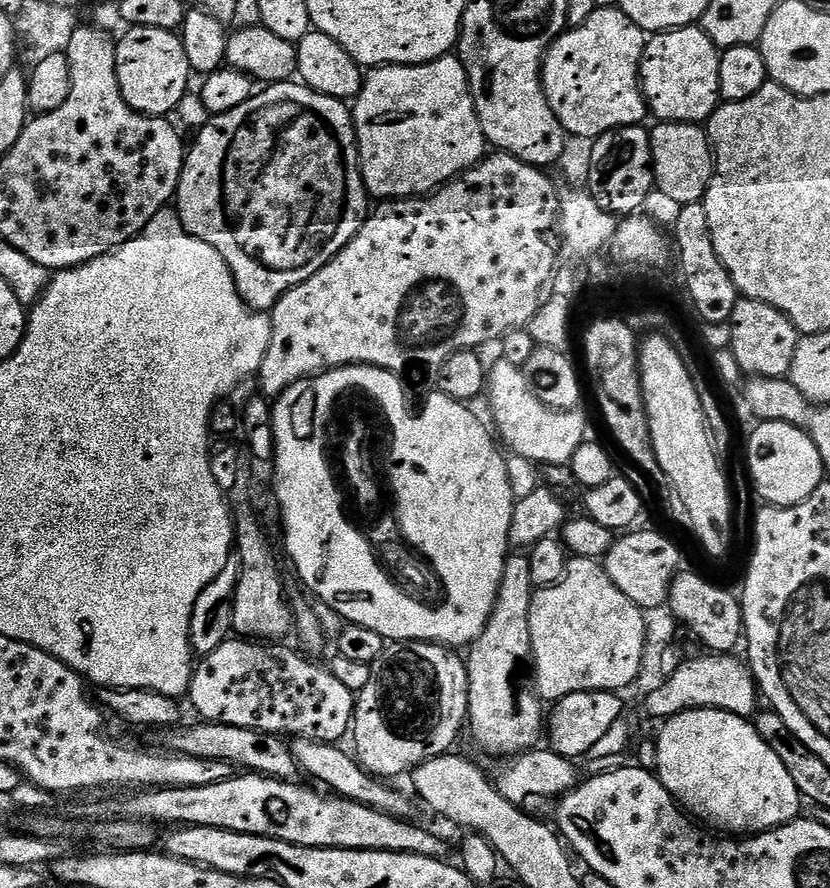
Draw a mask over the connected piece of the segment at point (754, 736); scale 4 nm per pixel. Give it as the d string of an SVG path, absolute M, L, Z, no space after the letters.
M699 708L679 712L665 721L661 728L656 736L656 775L677 803L697 821L702 820L700 822L707 827L726 830L728 834L755 834L780 828L801 815L802 797L794 778L779 761L778 754L762 741L755 725L747 717L713 708Z

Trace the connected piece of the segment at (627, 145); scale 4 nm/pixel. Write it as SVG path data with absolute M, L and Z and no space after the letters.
M647 127L615 128L613 132L595 137L586 191L602 210L617 218L639 213L648 195L654 192L655 182L652 138Z

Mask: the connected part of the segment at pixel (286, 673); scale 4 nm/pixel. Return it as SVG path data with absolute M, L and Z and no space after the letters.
M229 638L195 665L187 699L201 721L226 726L242 726L271 736L313 740L336 744L349 735L352 718L356 715L356 696L338 678L331 667L315 664L303 651L283 648L280 642L253 642L251 639Z

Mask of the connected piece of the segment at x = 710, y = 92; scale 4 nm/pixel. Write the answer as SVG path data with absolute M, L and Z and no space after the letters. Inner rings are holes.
M703 27L673 28L671 32L657 32L645 43L640 59L640 90L644 93L647 111L652 112L660 122L670 124L703 125L720 107L720 87L718 86L718 66L721 49L717 48Z

